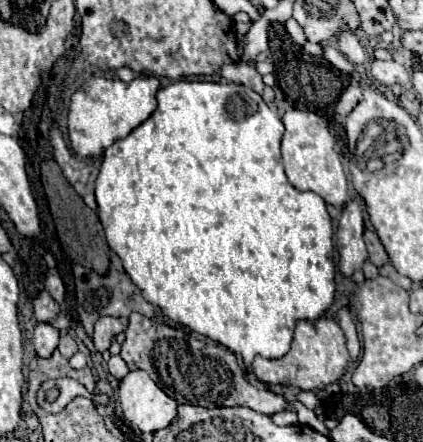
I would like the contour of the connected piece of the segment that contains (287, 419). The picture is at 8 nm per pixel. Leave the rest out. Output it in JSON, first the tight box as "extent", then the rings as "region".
{"extent":[271,409,297,425],"region":[[[285,409],[285,411],[281,411],[281,413],[275,413],[275,415],[271,417],[271,421],[273,421],[275,425],[295,425],[295,423],[297,423],[297,413],[291,411],[291,409]]]}

